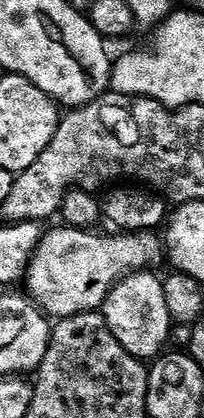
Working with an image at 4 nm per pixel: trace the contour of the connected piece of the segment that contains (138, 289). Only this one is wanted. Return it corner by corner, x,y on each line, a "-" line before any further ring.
133,272
111,287
102,303
104,319
118,344
141,360
154,357
167,344
172,330
174,311
167,306
164,282
156,276
152,272

